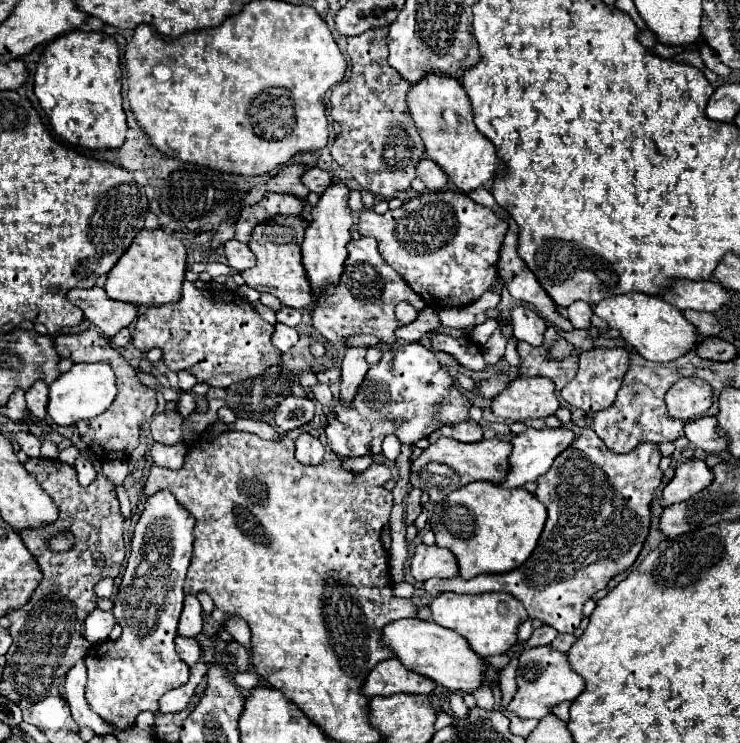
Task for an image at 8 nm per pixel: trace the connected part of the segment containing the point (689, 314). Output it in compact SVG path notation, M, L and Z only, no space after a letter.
M684 310L682 312L684 318L688 322L694 322L696 332L700 336L718 336L720 332L720 324L714 320L714 316L710 312L696 312L696 310Z

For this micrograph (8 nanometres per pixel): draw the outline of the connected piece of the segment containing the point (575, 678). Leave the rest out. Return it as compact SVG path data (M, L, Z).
M538 646L538 648L524 650L518 658L516 682L518 682L518 690L514 698L508 702L506 712L518 718L540 720L546 714L550 714L554 706L558 706L564 700L572 702L584 690L584 680L570 668L566 654L556 652L552 646Z

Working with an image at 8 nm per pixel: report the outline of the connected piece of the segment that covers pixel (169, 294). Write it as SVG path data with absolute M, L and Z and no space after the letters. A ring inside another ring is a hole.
M162 228L142 230L116 266L108 272L106 294L134 306L164 306L180 300L186 276L186 248L178 236L166 234Z

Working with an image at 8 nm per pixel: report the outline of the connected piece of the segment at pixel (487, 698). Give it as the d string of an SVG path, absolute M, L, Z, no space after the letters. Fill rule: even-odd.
M488 686L476 688L476 692L472 696L474 696L474 700L476 700L476 704L480 708L484 708L484 710L492 710L494 708L494 696L492 696L492 690Z

